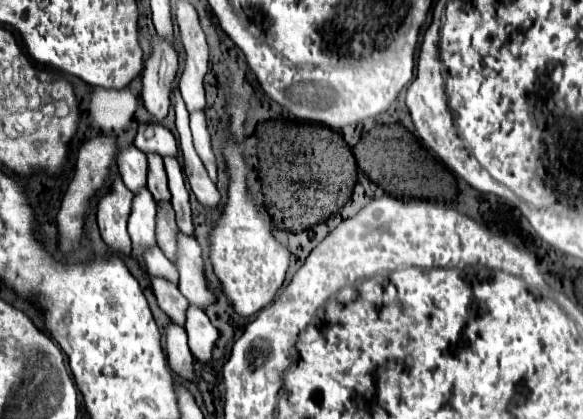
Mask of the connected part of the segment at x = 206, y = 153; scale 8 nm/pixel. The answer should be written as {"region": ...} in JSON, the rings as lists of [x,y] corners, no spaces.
{"region":[[[203,112],[191,114],[191,132],[193,132],[195,150],[197,150],[199,158],[201,158],[203,164],[205,164],[205,168],[207,168],[207,172],[209,172],[209,178],[211,178],[213,182],[217,182],[217,162],[215,162],[215,154],[213,154],[213,148],[211,148],[211,134],[209,134],[209,130],[207,130]]]}

